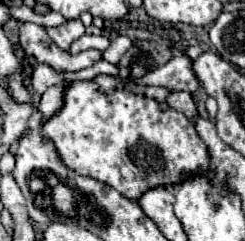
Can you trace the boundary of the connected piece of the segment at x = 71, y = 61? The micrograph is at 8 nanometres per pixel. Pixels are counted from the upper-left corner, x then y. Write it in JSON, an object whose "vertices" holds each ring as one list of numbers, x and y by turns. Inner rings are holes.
{"vertices":[[24,22,20,28,20,46,26,54,34,56,40,64,52,66,56,72,78,72,102,60,102,52,94,48,72,56,70,52,58,48,42,26,30,22]]}

